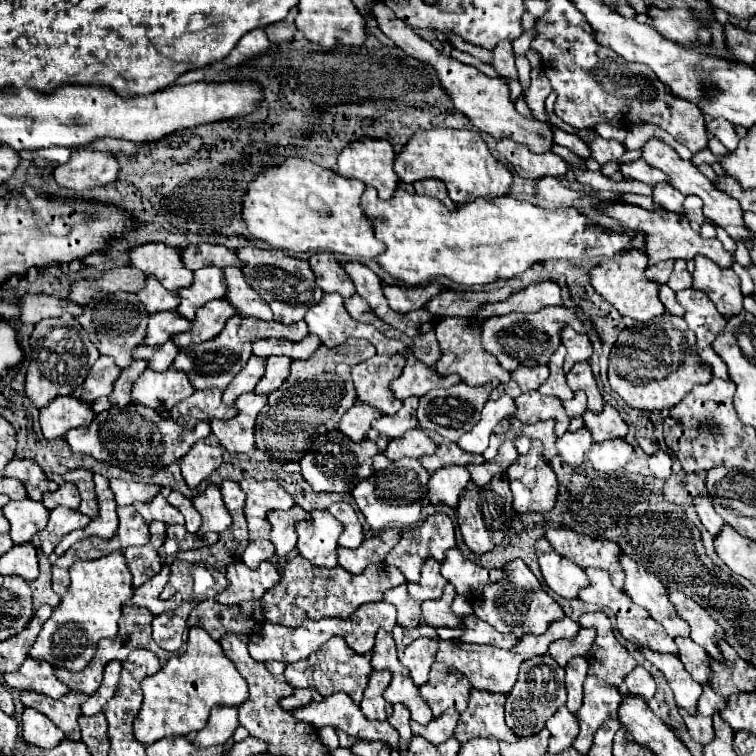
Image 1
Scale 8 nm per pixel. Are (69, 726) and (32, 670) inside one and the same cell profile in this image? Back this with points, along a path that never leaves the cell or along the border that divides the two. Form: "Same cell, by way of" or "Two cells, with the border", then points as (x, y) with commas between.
Two cells, with the border (21, 694), (25, 690), (32, 690), (36, 693), (40, 692), (48, 697), (52, 697), (52, 699), (61, 699), (71, 690)

